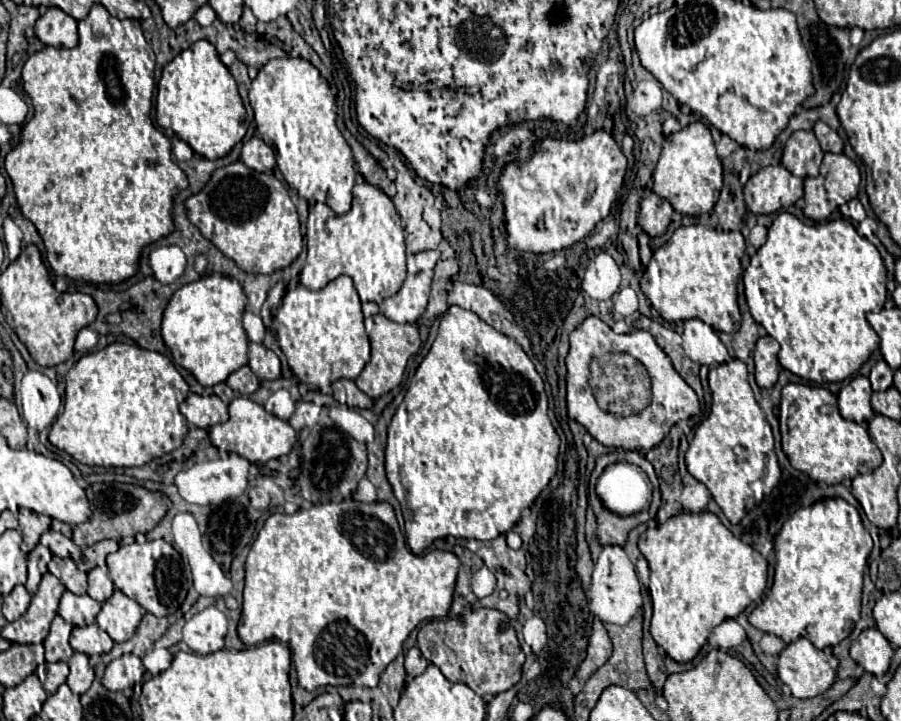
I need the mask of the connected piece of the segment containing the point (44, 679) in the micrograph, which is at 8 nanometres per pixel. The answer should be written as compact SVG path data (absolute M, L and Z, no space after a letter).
M45 662L40 664L35 672L45 690L47 690L49 694L55 694L57 688L67 680L69 668L67 668L67 663L65 662Z

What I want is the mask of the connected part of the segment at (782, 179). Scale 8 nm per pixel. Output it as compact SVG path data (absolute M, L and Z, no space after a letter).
M783 164L767 166L747 180L743 194L753 214L773 214L793 206L803 196L803 178L793 176Z

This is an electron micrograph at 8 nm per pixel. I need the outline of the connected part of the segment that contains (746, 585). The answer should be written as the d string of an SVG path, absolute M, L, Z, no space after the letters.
M711 512L679 514L667 520L665 524L647 528L647 532L639 536L639 550L647 558L651 570L649 584L649 594L653 600L651 636L675 662L681 664L691 662L701 650L701 646L707 642L707 636L715 626L719 626L723 620L737 618L751 602L757 602L765 592L767 584L765 558L751 546L735 538Z

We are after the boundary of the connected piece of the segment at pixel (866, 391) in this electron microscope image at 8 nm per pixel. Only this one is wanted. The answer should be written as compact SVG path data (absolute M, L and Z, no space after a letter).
M855 376L847 386L841 388L841 392L837 396L839 412L845 420L853 420L857 424L869 422L875 416L869 400L871 400L869 378Z

